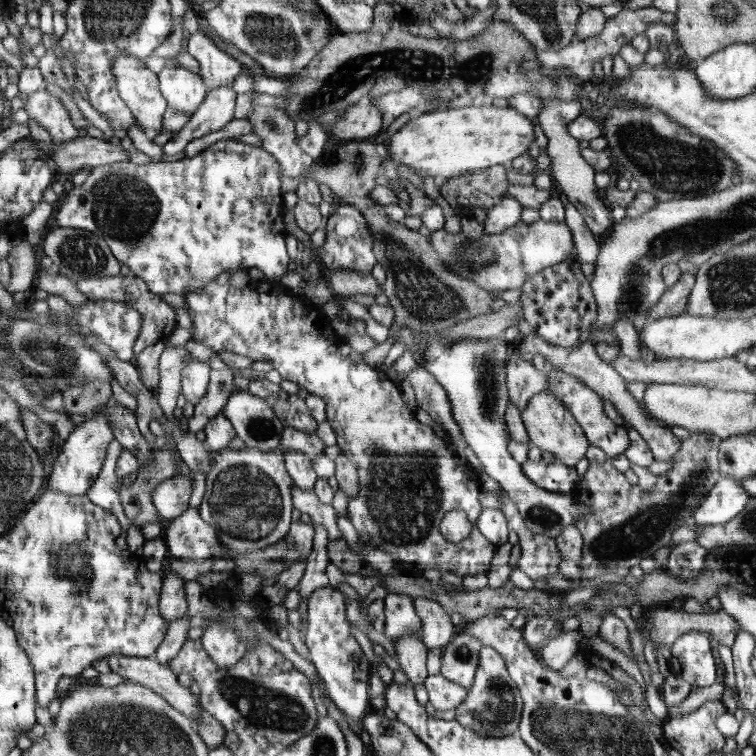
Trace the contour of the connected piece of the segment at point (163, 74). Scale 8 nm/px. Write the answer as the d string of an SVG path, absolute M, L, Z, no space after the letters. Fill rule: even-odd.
M170 60L157 76L167 107L176 111L194 113L208 94L202 77L184 69L175 60Z

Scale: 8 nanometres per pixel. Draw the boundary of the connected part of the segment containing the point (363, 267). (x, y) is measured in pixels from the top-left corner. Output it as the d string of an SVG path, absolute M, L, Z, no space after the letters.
M337 203L326 222L325 228L324 246L318 254L325 275L333 273L336 269L370 275L377 260L373 251L371 231L362 213L356 210L354 206Z

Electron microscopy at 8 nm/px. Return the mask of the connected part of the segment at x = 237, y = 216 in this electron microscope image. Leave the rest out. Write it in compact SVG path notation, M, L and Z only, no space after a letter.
M236 139L218 140L208 144L194 158L183 158L172 162L151 161L148 164L132 163L131 161L117 162L109 165L94 167L90 170L86 182L82 186L68 186L65 195L55 206L54 215L48 229L62 227L67 229L79 228L83 231L90 231L105 237L108 248L117 257L118 262L125 264L131 270L131 275L140 277L147 283L148 288L157 295L164 295L168 292L174 294L186 294L202 285L216 279L218 274L230 271L231 274L238 272L240 268L258 268L266 277L279 279L287 272L290 256L286 254L286 242L284 242L284 210L282 210L282 182L280 182L280 164L274 160L274 155L262 147L238 142Z

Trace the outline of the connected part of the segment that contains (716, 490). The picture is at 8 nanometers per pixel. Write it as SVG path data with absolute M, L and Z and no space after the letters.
M721 478L705 494L703 501L693 512L693 519L696 525L716 526L726 525L741 510L751 497L738 480L732 478Z

